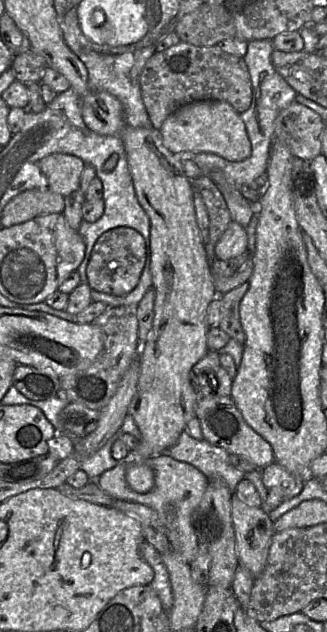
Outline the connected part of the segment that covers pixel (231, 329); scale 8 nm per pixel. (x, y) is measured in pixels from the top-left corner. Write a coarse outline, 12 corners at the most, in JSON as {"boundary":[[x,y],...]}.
{"boundary":[[249,281],[223,295],[219,327],[245,343],[239,306]]}

